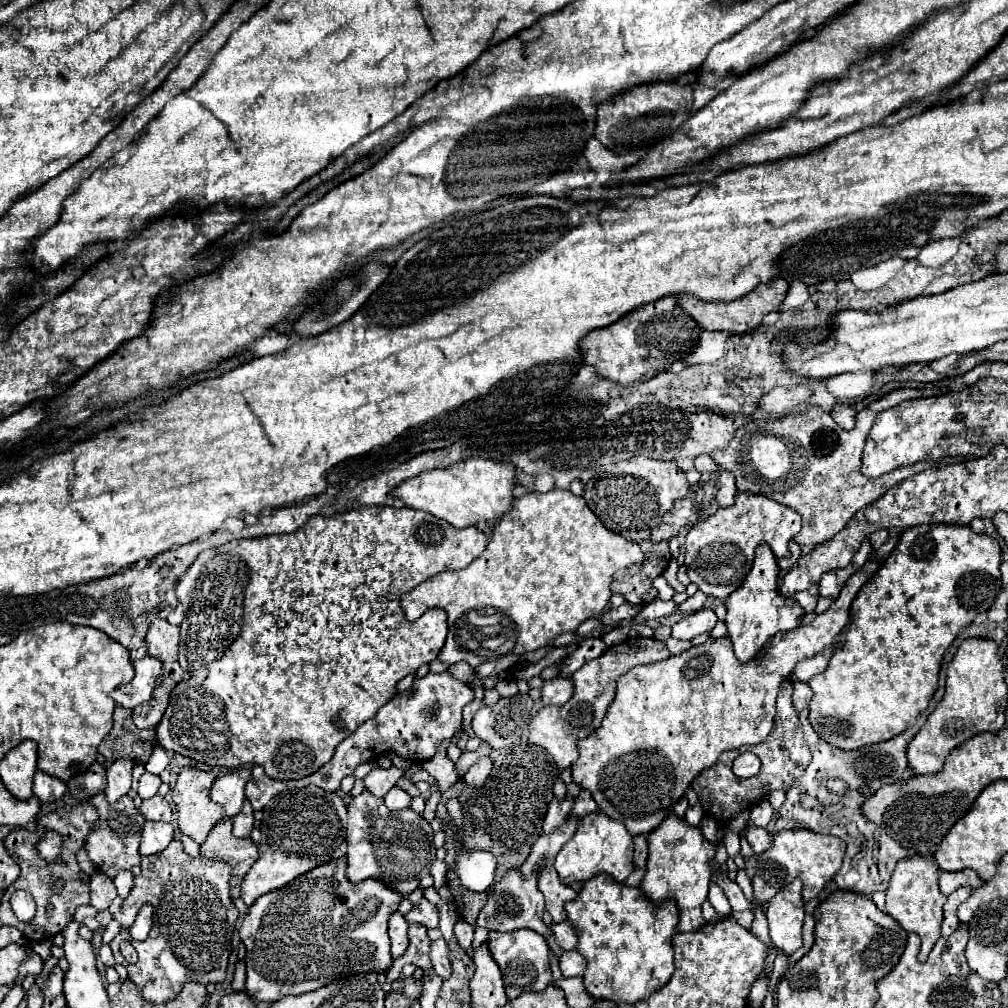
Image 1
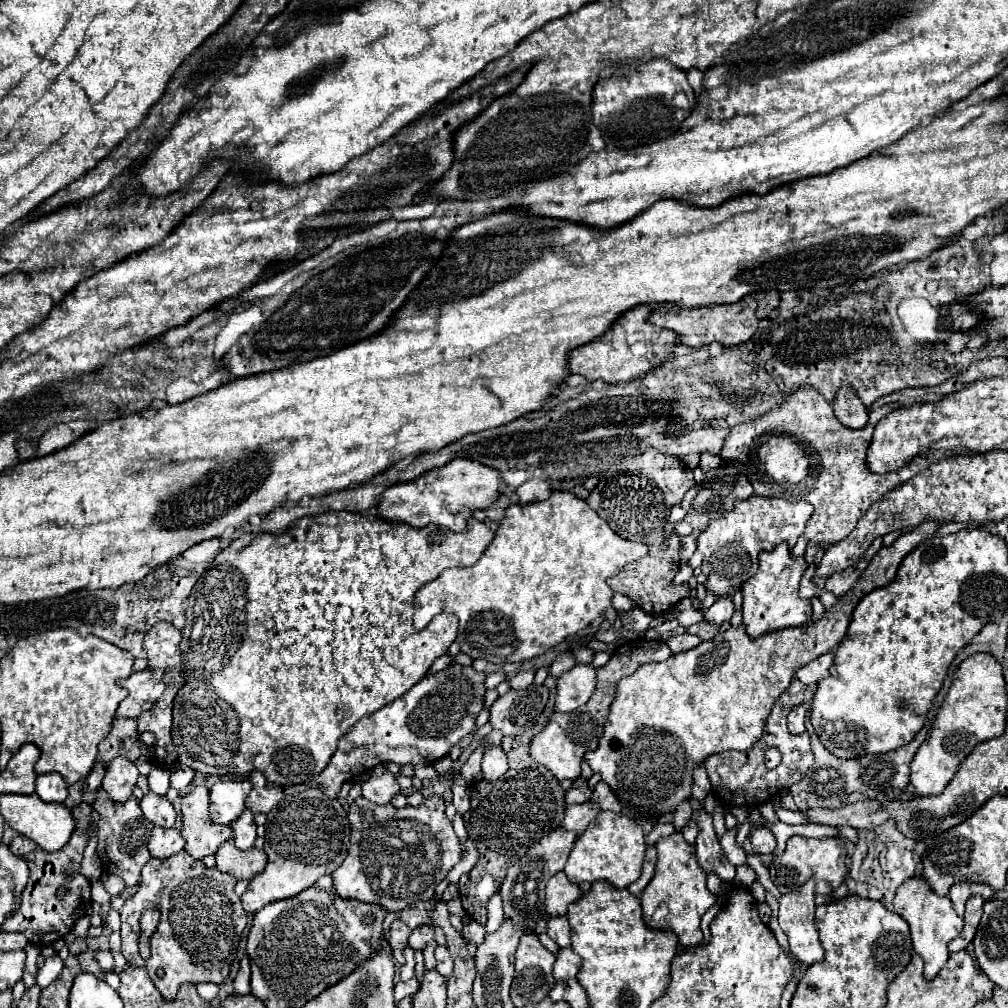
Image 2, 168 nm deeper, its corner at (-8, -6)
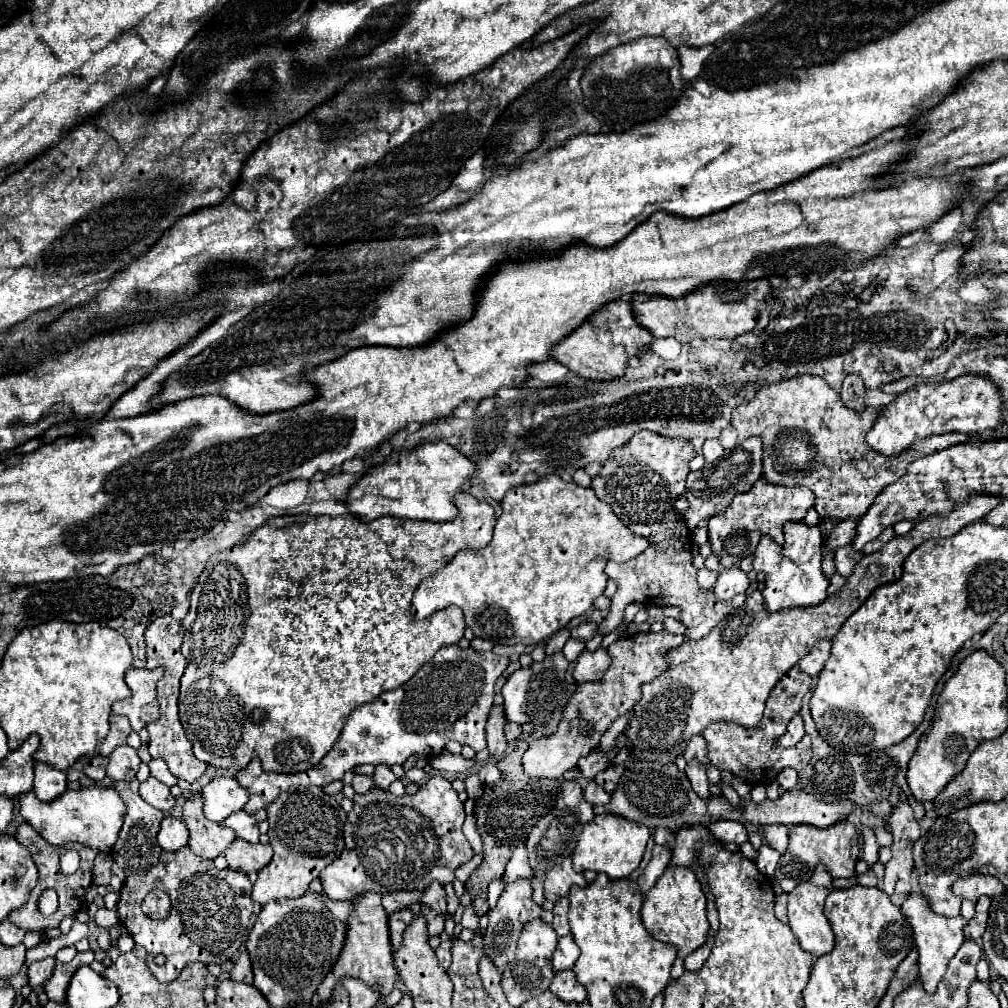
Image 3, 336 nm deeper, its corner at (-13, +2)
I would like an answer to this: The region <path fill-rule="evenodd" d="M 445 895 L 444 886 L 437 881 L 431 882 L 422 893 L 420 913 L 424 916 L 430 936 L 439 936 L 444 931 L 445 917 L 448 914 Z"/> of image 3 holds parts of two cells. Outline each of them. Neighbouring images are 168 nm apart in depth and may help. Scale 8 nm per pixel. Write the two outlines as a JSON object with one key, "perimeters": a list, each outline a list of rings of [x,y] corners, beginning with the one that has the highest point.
{"perimeters":[[[[431,882],[428,888],[423,891],[420,904],[447,916],[447,898],[445,895],[445,888],[441,883]]],[[[421,906],[422,916],[424,916],[424,920],[426,922],[427,930],[430,936],[437,935],[439,936],[441,932],[443,932],[443,927],[445,924],[444,914],[440,914],[440,912],[435,912],[435,910],[431,910],[427,908],[427,906]]]]}

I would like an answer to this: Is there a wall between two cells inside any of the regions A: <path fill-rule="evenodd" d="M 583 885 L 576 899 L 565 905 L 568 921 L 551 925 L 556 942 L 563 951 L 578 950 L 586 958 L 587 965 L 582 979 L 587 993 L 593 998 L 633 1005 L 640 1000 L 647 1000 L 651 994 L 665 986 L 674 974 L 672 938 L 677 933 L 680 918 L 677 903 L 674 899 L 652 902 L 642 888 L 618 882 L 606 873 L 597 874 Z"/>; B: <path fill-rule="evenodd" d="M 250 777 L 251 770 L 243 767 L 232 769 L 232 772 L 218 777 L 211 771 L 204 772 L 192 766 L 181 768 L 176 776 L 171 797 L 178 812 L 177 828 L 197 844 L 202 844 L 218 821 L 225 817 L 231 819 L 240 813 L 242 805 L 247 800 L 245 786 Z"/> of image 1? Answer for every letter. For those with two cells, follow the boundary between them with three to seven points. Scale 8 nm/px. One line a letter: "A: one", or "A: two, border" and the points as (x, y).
A: two, border (569, 920), (577, 935), (577, 949)
B: two, border (216, 776), (210, 786), (209, 796), (221, 805), (225, 816)

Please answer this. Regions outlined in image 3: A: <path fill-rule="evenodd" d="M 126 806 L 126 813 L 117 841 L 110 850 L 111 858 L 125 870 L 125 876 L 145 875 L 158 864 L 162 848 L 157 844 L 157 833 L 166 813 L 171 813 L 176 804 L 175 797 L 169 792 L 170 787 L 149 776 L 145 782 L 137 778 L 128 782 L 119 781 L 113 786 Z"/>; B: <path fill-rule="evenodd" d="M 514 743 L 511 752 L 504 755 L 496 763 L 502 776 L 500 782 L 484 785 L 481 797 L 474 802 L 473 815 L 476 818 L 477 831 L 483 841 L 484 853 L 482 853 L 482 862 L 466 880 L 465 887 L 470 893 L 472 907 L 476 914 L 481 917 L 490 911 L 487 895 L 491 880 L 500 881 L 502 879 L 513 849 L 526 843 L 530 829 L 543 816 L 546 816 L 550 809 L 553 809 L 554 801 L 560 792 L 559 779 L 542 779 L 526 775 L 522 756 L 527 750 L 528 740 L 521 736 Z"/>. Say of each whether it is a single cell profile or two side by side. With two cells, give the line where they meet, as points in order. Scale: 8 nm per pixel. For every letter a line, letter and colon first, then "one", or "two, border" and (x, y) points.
A: two, border (140, 782), (139, 794), (148, 803), (165, 813)
B: one

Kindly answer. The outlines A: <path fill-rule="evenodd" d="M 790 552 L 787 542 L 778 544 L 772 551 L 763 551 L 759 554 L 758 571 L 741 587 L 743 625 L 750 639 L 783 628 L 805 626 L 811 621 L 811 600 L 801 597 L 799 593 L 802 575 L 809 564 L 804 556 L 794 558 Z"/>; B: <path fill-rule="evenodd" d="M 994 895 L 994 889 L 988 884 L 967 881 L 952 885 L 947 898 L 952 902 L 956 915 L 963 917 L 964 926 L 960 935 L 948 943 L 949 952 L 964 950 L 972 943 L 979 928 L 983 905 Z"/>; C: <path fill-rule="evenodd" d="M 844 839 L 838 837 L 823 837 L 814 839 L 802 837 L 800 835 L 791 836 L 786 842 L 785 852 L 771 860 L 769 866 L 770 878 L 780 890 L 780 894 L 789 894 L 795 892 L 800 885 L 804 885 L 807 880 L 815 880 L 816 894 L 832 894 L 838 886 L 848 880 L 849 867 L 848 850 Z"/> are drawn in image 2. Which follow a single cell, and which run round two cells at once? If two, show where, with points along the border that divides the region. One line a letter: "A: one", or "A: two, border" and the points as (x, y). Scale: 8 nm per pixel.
A: one
B: two, border (985, 901), (979, 895), (971, 896), (964, 905), (963, 916)
C: one

